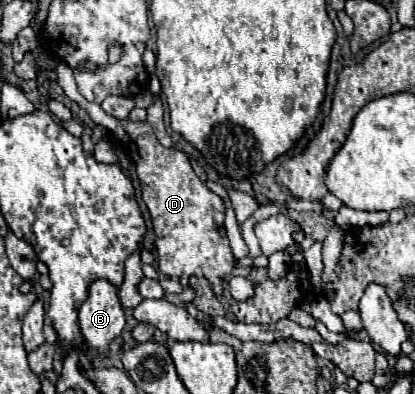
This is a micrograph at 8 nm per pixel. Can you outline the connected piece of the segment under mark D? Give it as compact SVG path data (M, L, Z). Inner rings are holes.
M58 65L58 83L64 93L76 101L94 123L104 125L114 137L126 147L130 157L136 163L136 173L142 183L142 199L150 211L152 225L156 231L156 249L158 249L158 263L160 271L168 277L176 279L190 279L190 277L206 277L212 293L222 295L224 277L234 269L234 255L230 249L230 241L224 231L224 217L226 217L226 203L214 191L206 187L194 173L188 157L178 149L166 149L158 143L150 123L130 121L130 119L114 119L106 115L98 103L88 103L74 81L74 73L68 65Z

